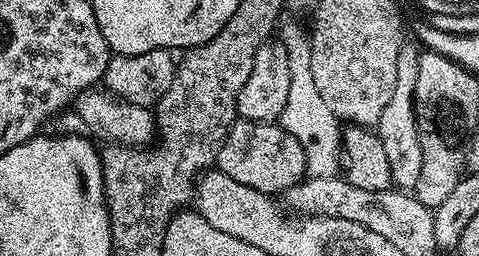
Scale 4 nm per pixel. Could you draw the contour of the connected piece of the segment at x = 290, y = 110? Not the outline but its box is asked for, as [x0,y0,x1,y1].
[278,20,342,177]

